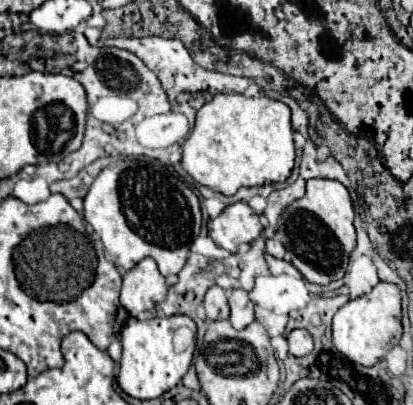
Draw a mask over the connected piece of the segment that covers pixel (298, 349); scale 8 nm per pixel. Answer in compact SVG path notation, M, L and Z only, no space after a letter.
M303 328L291 330L287 340L289 340L289 354L293 354L293 356L305 356L313 350L313 338Z

